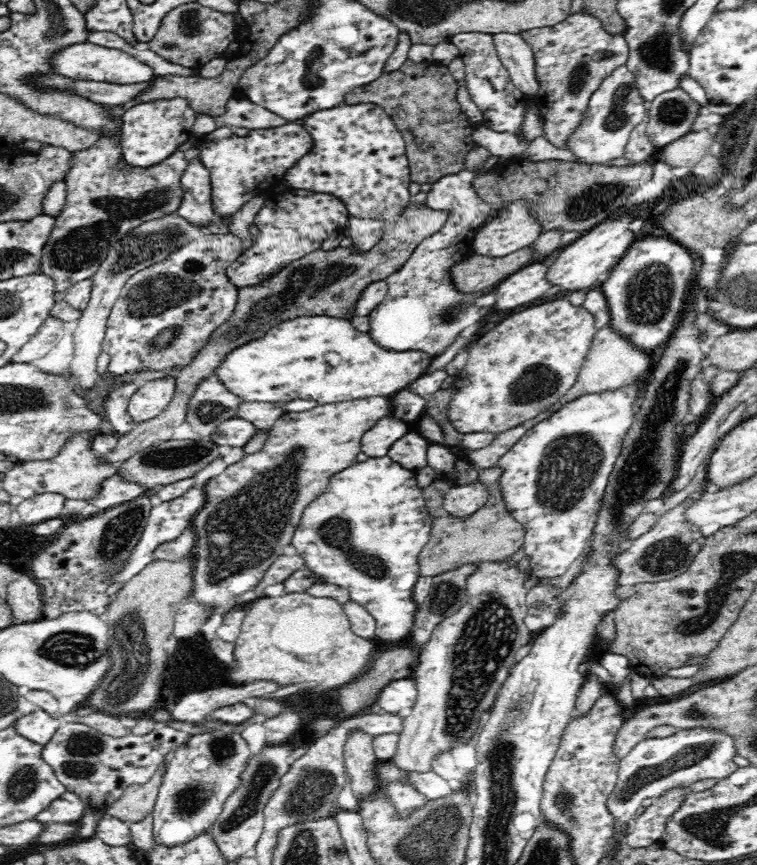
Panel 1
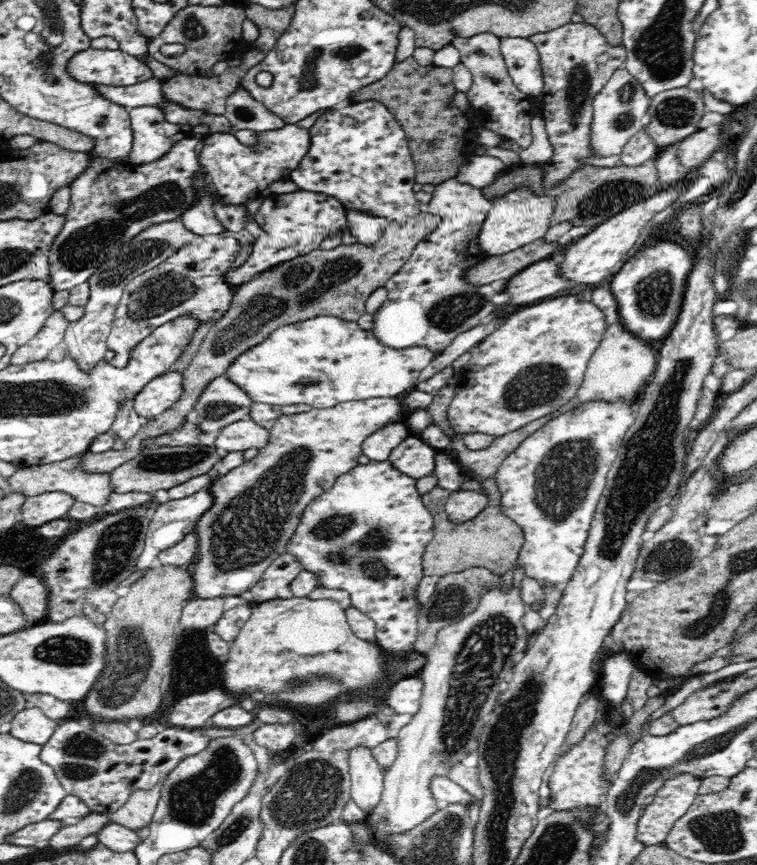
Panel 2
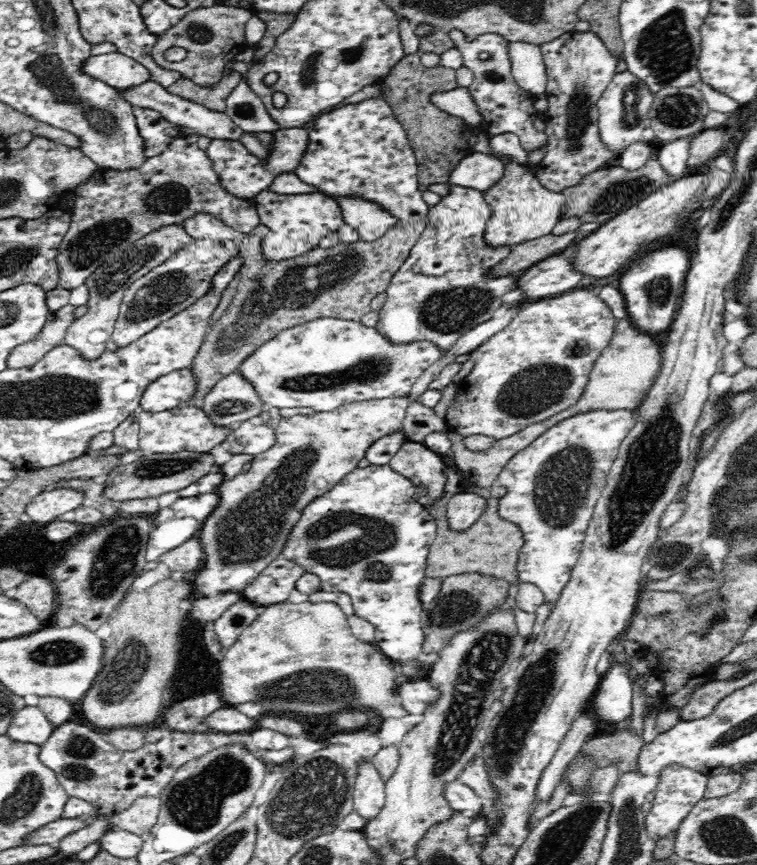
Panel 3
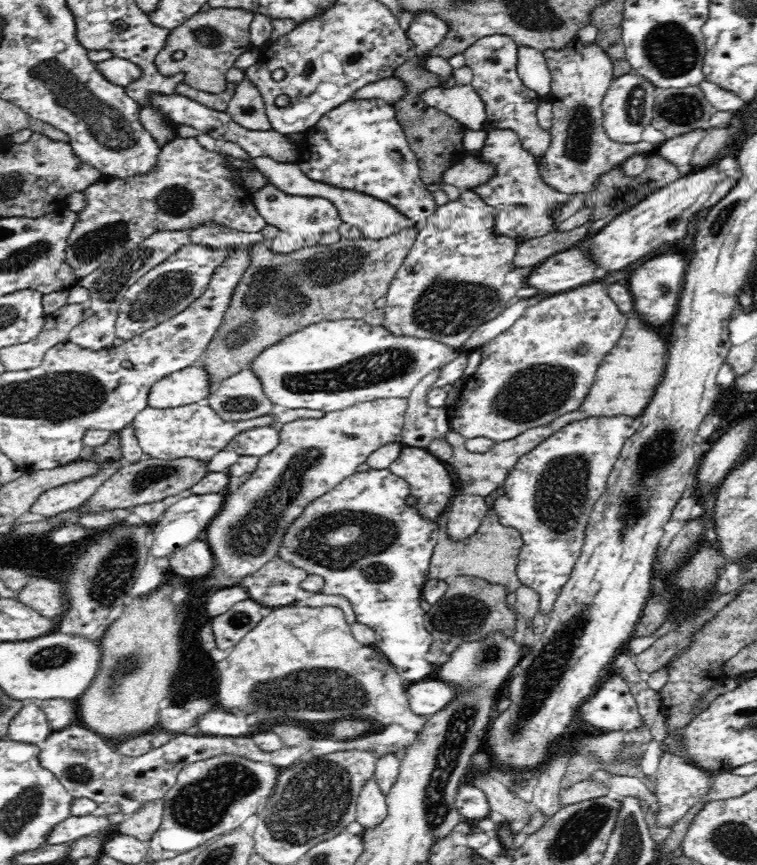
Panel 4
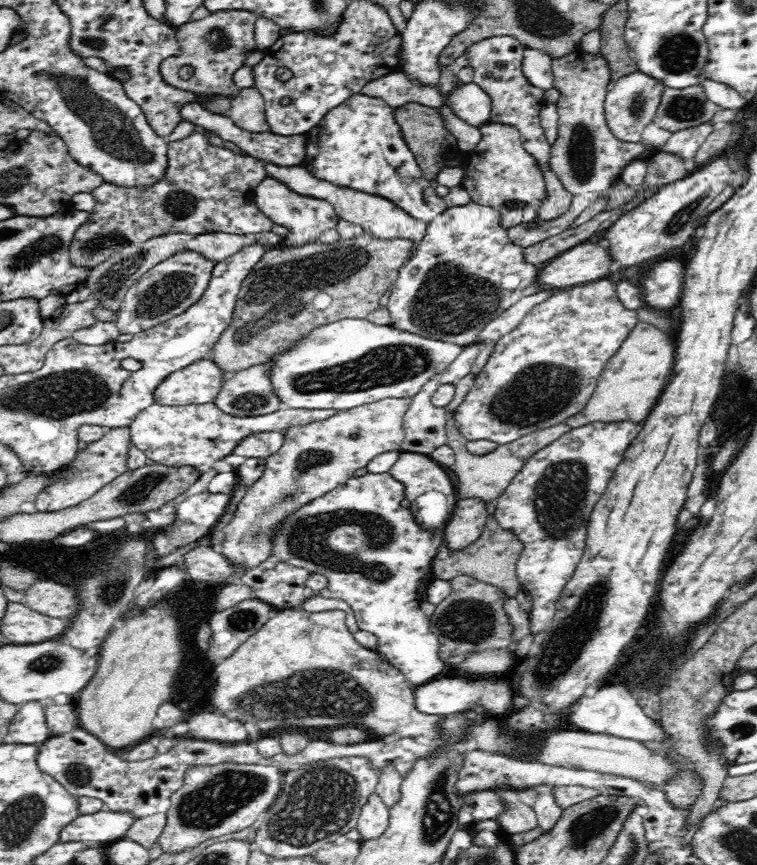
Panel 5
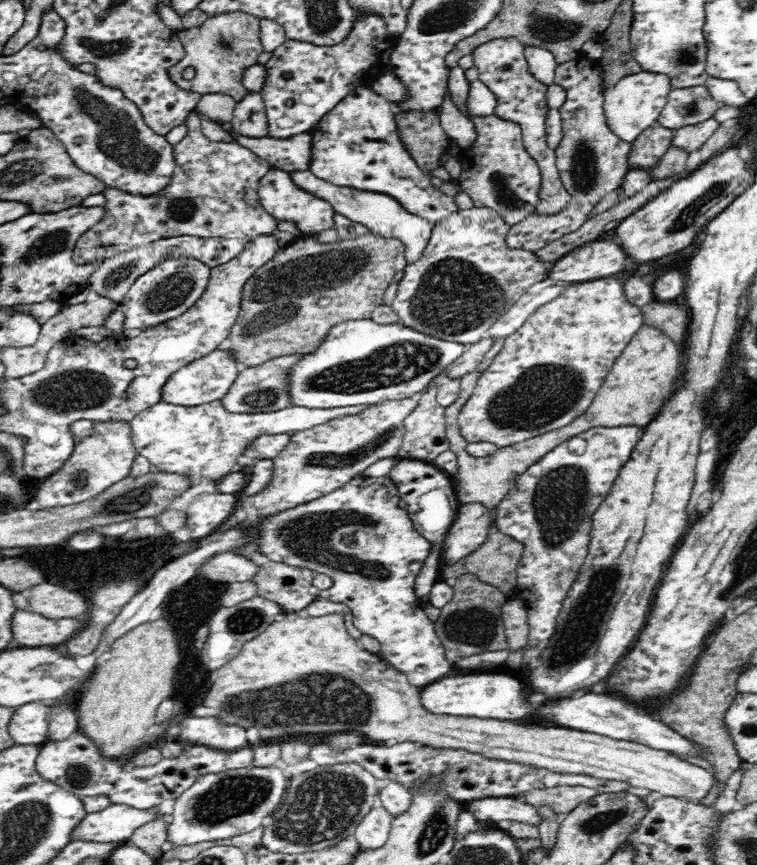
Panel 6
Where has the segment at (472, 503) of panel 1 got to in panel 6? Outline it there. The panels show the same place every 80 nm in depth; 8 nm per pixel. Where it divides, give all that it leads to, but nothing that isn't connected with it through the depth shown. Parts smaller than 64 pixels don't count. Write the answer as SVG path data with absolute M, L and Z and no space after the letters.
M460 505L456 520L444 539L443 562L456 564L478 550L488 538L490 524L490 512L484 505Z

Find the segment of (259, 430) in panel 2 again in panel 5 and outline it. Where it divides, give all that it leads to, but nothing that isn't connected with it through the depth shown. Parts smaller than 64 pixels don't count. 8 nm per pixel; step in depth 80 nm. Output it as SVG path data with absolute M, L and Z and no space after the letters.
M259 432L242 439L233 453L246 458L268 458L278 452L284 439L281 432Z

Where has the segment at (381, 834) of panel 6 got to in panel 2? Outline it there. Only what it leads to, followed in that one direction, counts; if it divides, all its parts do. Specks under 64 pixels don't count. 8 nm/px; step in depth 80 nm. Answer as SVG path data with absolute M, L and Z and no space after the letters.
M356 748L350 754L352 776L351 799L366 814L370 814L382 802L385 772L368 748Z

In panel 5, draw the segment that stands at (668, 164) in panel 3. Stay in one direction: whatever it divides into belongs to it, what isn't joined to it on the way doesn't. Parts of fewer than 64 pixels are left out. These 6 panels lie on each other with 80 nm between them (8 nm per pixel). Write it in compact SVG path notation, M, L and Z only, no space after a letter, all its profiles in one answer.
M704 122L692 128L684 128L678 132L672 132L672 136L661 146L662 150L671 152L686 160L692 158L698 149L704 144L706 137L716 128L714 124Z

